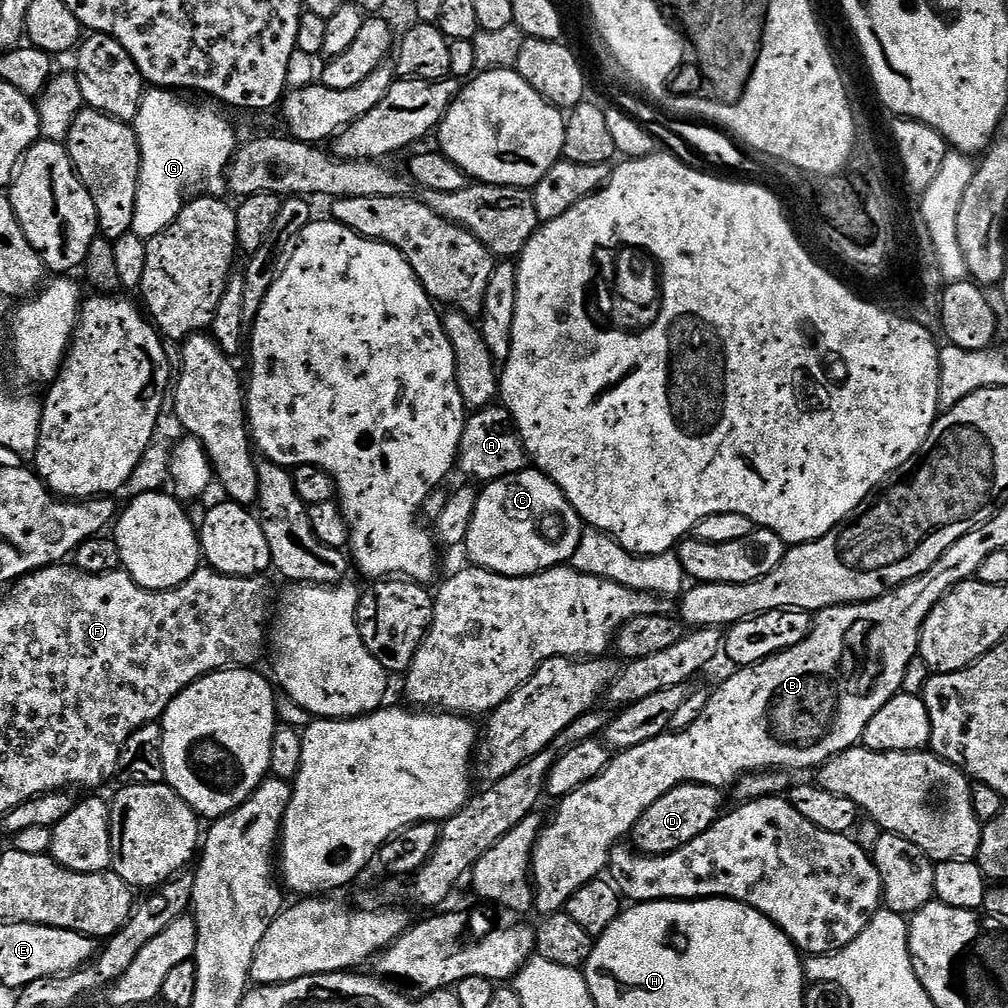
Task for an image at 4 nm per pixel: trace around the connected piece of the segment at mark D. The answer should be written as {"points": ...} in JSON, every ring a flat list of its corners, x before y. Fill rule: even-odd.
{"points":[[683,784,658,798,642,818,632,828,630,833,631,843,637,852,646,856,664,856,667,852,676,852,682,846,694,842,714,822,719,820,725,811,725,793,719,788,709,784],[633,840,633,841,632,841]]}

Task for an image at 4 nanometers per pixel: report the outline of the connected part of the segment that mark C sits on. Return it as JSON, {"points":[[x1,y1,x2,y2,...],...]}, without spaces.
{"points":[[529,466,523,472,489,480,479,489,474,506,474,518,470,518,470,530,466,534,462,548,468,551,473,565,497,572,503,576,533,576,545,572,547,568,567,565,574,550,578,550,580,535,585,525,580,515,570,506,566,494,544,472]]}

